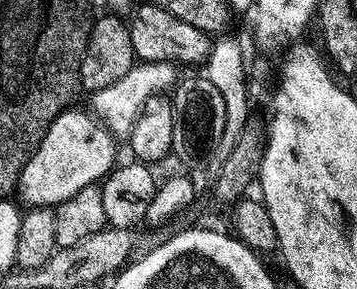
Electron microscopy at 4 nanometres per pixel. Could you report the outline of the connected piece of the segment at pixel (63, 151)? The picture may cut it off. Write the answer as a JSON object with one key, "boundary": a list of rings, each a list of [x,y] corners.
{"boundary":[[[70,108],[64,110],[47,128],[47,136],[39,144],[35,156],[27,160],[21,173],[19,194],[29,201],[30,207],[58,206],[63,200],[75,196],[79,188],[100,183],[117,158],[117,142],[113,130],[96,113]]]}

